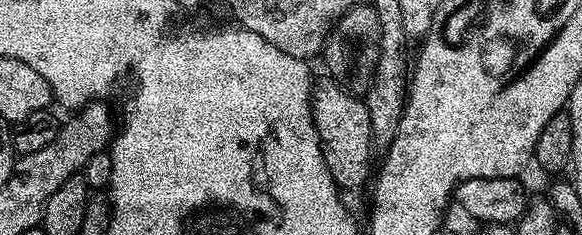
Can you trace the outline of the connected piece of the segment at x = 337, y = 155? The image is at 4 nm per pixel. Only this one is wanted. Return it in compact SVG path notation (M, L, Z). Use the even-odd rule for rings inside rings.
M338 84L330 85L332 86L322 86L319 90L317 87L313 91L314 123L322 141L326 167L332 172L332 180L343 191L358 190L367 179L367 182L371 179L370 149L375 149L376 146L372 136L368 108L365 101L361 97L355 96L349 89Z

